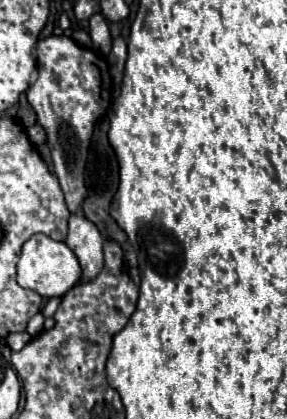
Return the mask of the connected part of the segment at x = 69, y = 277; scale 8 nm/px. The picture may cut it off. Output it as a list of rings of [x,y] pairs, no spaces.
[[[33,235],[21,251],[21,259],[17,263],[17,283],[25,289],[31,289],[39,293],[41,297],[61,297],[65,295],[71,287],[75,287],[81,281],[81,267],[75,257],[75,253],[59,241],[53,241],[47,235]]]

